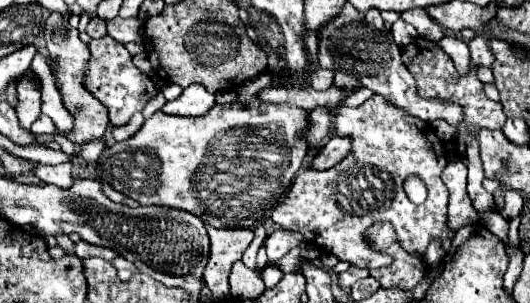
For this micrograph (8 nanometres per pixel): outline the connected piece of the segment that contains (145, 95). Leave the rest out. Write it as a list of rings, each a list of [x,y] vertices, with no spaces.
[[[105,35],[101,39],[93,39],[89,43],[89,49],[91,49],[91,59],[89,59],[89,69],[85,71],[85,87],[107,107],[109,121],[113,127],[127,125],[133,113],[141,111],[147,105],[147,101],[159,93],[159,89],[155,87],[151,77],[143,75],[131,63],[129,51],[113,37]]]

